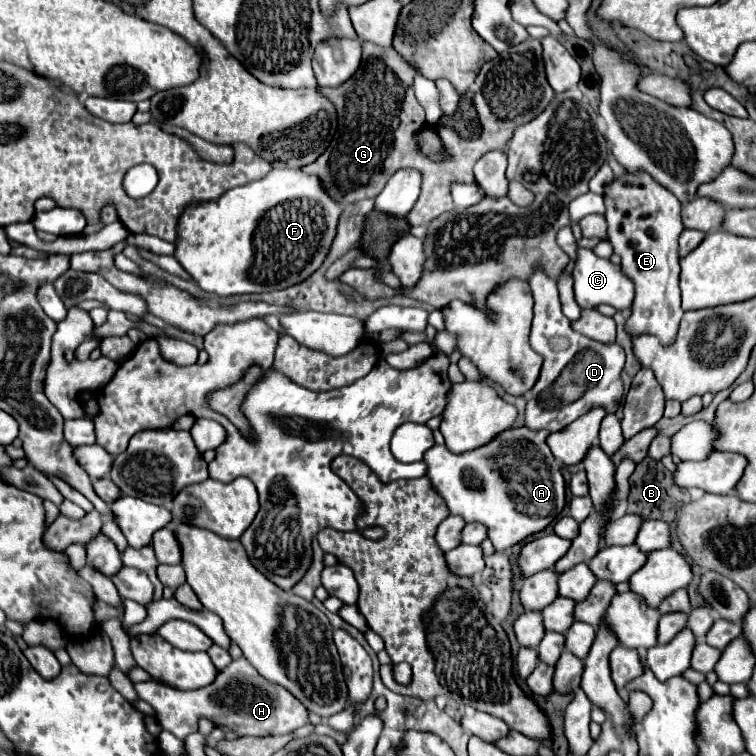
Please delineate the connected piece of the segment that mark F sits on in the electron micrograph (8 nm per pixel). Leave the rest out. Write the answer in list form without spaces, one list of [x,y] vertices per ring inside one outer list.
[[[296,167],[272,169],[268,177],[234,187],[216,201],[186,207],[178,225],[174,257],[204,291],[220,297],[288,289],[306,281],[324,263],[336,237],[340,213],[340,203],[324,191],[322,181],[316,175],[308,175]]]

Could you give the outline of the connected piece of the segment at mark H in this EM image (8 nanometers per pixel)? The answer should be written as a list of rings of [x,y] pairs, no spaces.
[[[244,657],[232,661],[224,671],[216,675],[216,679],[208,687],[180,691],[158,681],[142,681],[136,683],[134,689],[138,691],[138,697],[142,701],[150,703],[156,709],[156,719],[160,721],[162,729],[174,733],[180,741],[184,741],[186,735],[198,731],[200,717],[232,729],[238,737],[266,737],[292,733],[294,729],[306,725],[310,715],[308,709],[288,689],[266,681]]]

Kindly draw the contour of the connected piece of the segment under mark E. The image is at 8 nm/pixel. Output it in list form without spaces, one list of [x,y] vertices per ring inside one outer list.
[[[626,173],[614,179],[606,187],[604,199],[608,241],[612,243],[614,253],[622,257],[624,273],[636,285],[632,315],[626,321],[626,333],[630,337],[654,335],[662,345],[672,345],[684,315],[678,289],[678,235],[684,229],[680,217],[680,201],[676,195],[660,187],[648,173]]]

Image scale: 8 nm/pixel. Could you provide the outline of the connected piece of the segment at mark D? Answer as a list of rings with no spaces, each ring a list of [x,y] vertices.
[[[542,271],[532,275],[530,287],[536,301],[530,345],[538,355],[542,355],[544,365],[536,385],[526,393],[526,427],[548,429],[554,433],[594,407],[614,413],[620,407],[624,393],[620,379],[624,367],[624,349],[618,343],[606,345],[576,333],[560,309],[556,281],[548,279],[548,275]]]

